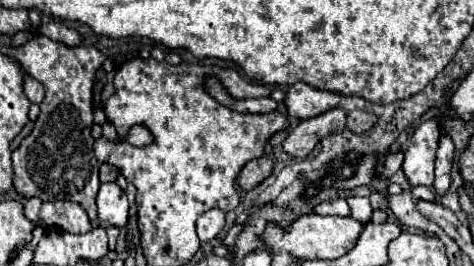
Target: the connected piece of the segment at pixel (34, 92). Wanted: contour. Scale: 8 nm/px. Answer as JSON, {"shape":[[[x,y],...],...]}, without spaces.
{"shape":[[[24,75],[24,93],[26,93],[26,97],[32,101],[32,103],[42,103],[44,101],[44,87],[36,81],[36,79],[32,79],[32,75]]]}

